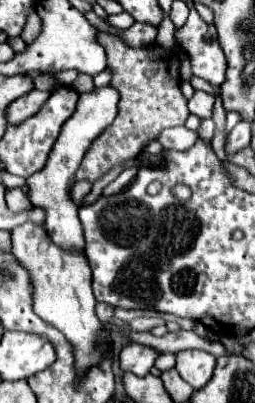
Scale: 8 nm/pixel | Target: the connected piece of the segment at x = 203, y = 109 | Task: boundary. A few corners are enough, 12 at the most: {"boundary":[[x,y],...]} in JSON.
{"boundary":[[196,91],[188,101],[192,115],[212,117],[214,97]]}

